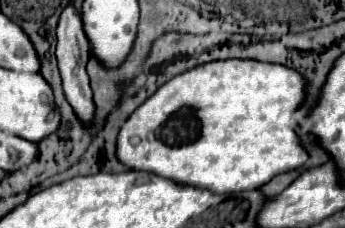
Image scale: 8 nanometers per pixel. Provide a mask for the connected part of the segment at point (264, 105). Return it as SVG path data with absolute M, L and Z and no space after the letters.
M256 59L200 63L166 81L128 117L118 133L116 155L132 169L152 171L176 183L204 187L214 193L262 187L272 177L298 169L308 161L308 151L296 135L296 111L306 99L306 89L306 77L280 63L264 63Z

